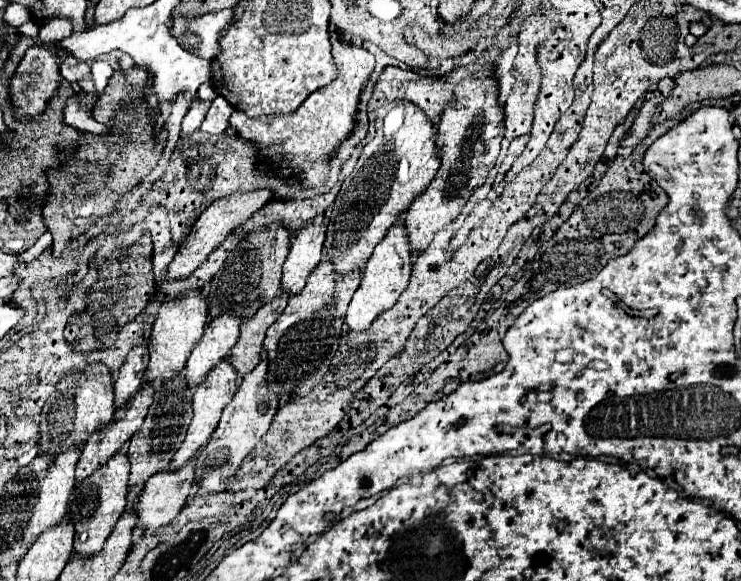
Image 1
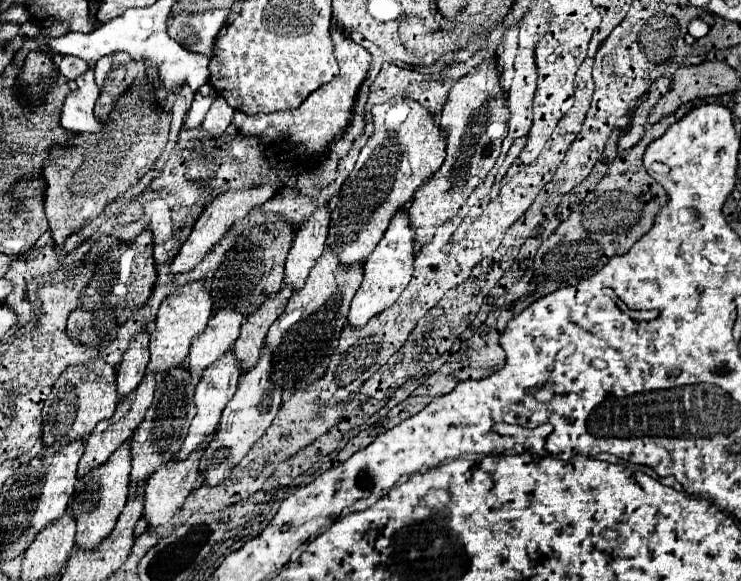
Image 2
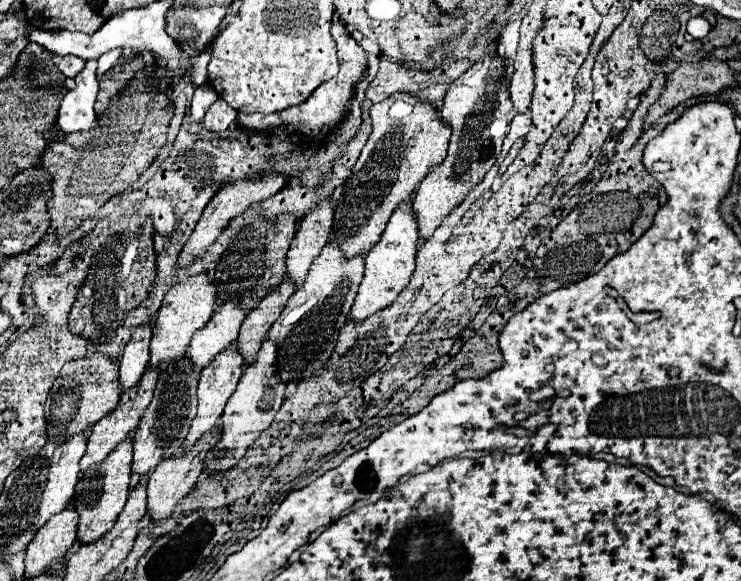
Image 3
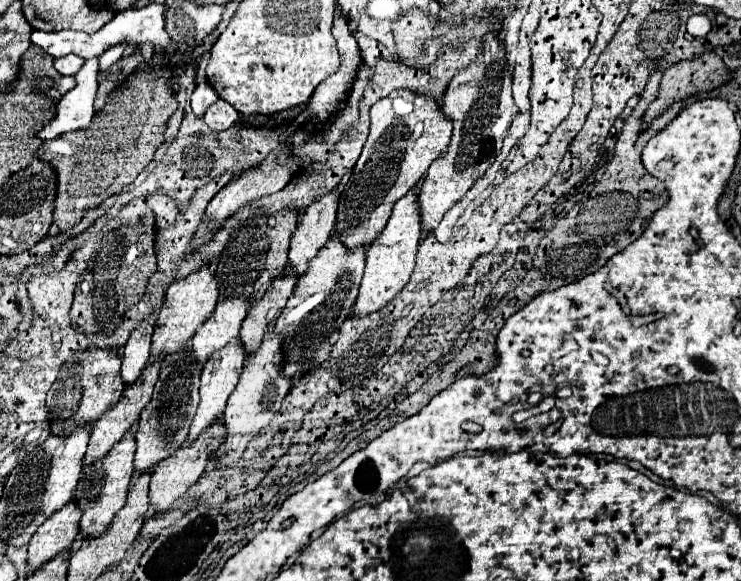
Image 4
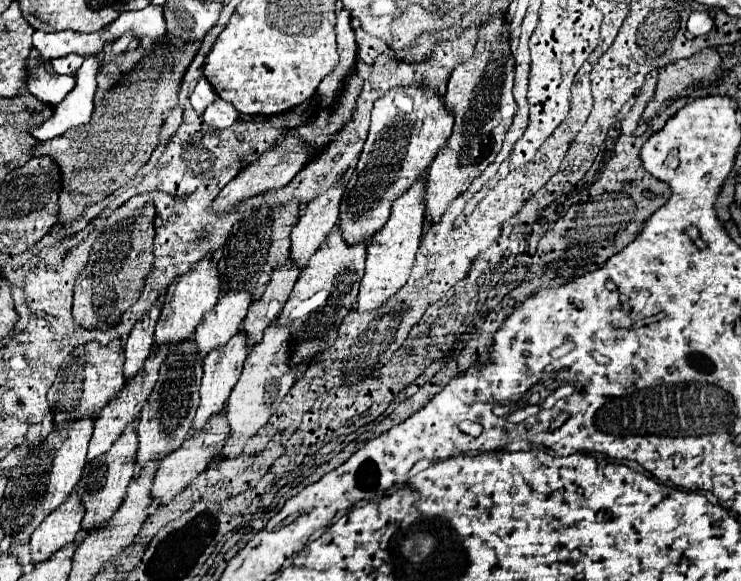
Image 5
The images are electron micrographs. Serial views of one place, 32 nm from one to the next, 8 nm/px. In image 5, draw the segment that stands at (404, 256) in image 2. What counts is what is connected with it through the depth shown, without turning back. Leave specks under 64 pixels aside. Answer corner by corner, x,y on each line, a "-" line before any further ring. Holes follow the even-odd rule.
420,176
394,204
388,222
372,236
368,244
366,256
366,272
362,276
360,294
358,294
358,310
376,310
380,308
392,294
396,294
408,280
414,256
424,230
424,198
426,198
426,176

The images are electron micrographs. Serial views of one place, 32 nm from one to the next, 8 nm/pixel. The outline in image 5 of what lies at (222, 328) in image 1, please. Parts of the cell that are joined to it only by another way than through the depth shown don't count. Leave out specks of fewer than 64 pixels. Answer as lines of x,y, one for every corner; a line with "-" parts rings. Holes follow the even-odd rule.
244,290
226,292
218,300
218,304
204,314
202,322
196,328
196,344
202,358
212,348
226,344
238,332
250,302
252,302
252,294

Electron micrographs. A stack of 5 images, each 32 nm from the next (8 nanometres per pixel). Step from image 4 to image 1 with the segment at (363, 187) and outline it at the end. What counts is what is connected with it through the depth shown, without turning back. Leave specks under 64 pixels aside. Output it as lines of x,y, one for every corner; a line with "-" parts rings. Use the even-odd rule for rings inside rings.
394,100
374,110
376,136
364,146
356,168
342,182
330,212
324,248
336,262
336,272
362,270
374,246
386,236
392,222
424,192
440,168
440,148
434,124
408,100

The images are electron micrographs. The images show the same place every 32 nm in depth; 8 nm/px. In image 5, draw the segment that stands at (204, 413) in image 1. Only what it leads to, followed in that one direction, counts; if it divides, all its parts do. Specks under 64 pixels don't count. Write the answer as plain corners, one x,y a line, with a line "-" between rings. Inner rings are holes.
240,328
238,334
232,336
232,340
224,346
218,346
218,348
212,348
208,352
208,356
204,358
204,378
202,378
202,386
200,386
200,406
198,406
198,412
196,412
196,418
194,418
194,432
198,432
212,414
216,412
222,412
224,406
226,406
226,400
236,384
236,380
240,378
240,368
244,364
248,356
248,340
244,336
244,330

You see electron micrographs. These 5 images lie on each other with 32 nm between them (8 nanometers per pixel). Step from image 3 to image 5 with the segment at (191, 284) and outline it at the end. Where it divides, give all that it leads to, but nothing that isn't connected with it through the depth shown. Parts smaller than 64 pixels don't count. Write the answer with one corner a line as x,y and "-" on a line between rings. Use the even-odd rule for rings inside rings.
208,254
208,256
204,256
204,260
194,264
186,274
174,278
172,284
168,286
162,314
156,324
156,336
154,336
156,344
180,342
180,340
186,340
190,334
194,334
204,312
218,302
218,296
220,296
220,274
218,274
216,262

